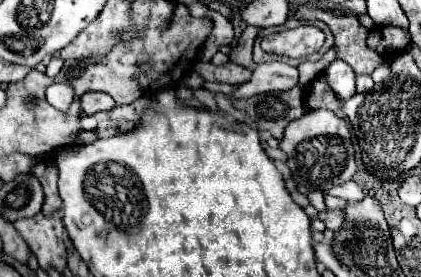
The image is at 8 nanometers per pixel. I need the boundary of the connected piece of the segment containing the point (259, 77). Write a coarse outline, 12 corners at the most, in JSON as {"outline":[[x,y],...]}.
{"outline":[[287,63],[255,65],[247,83],[231,97],[287,91],[299,83],[299,73]]}

